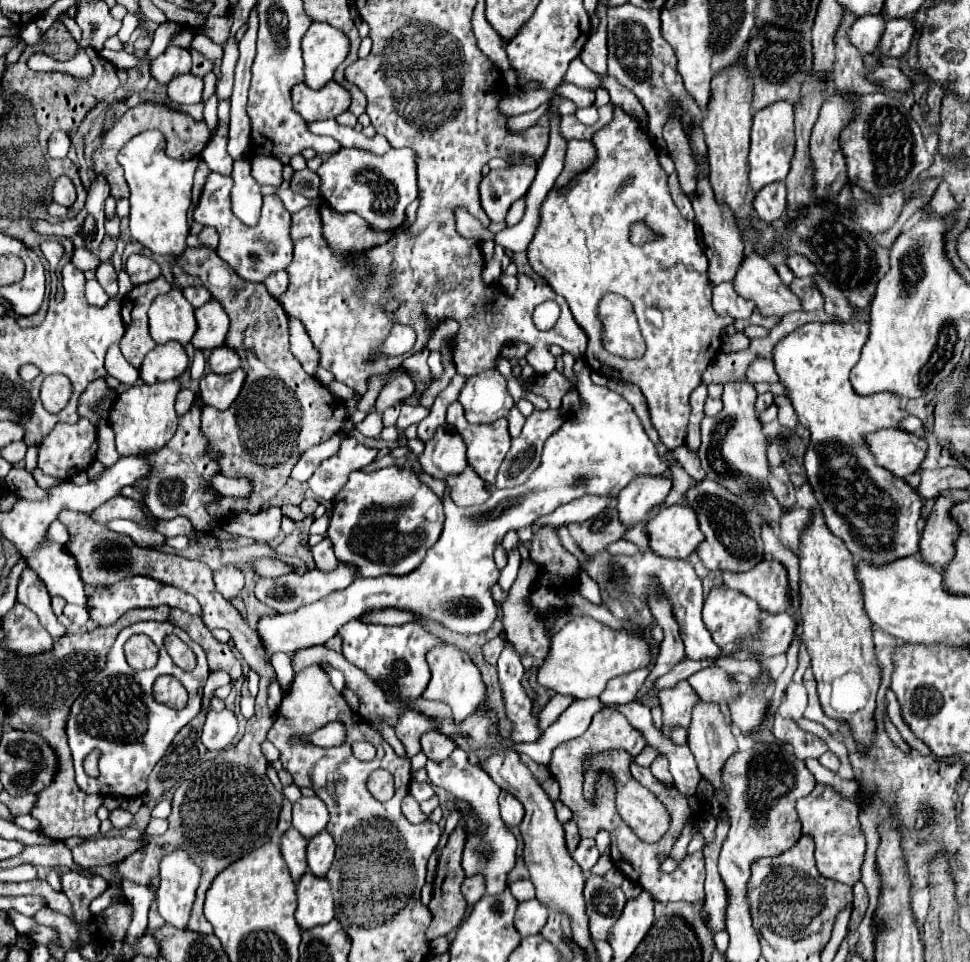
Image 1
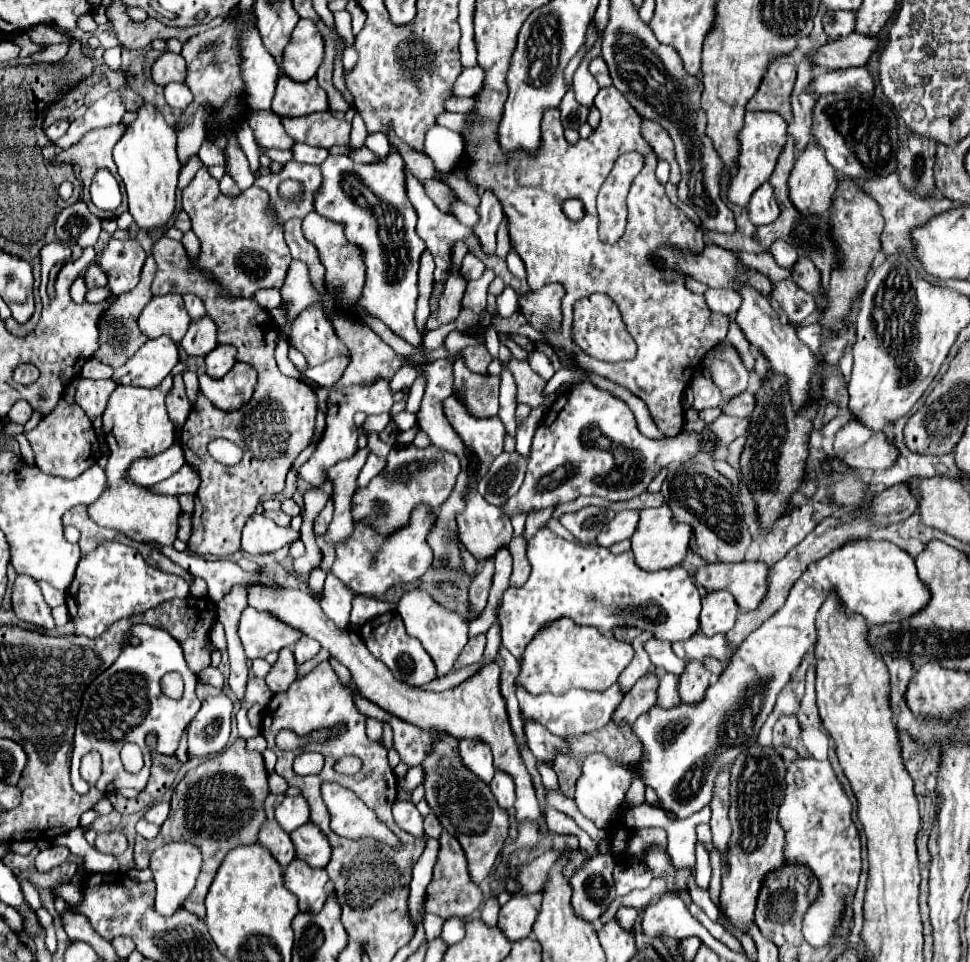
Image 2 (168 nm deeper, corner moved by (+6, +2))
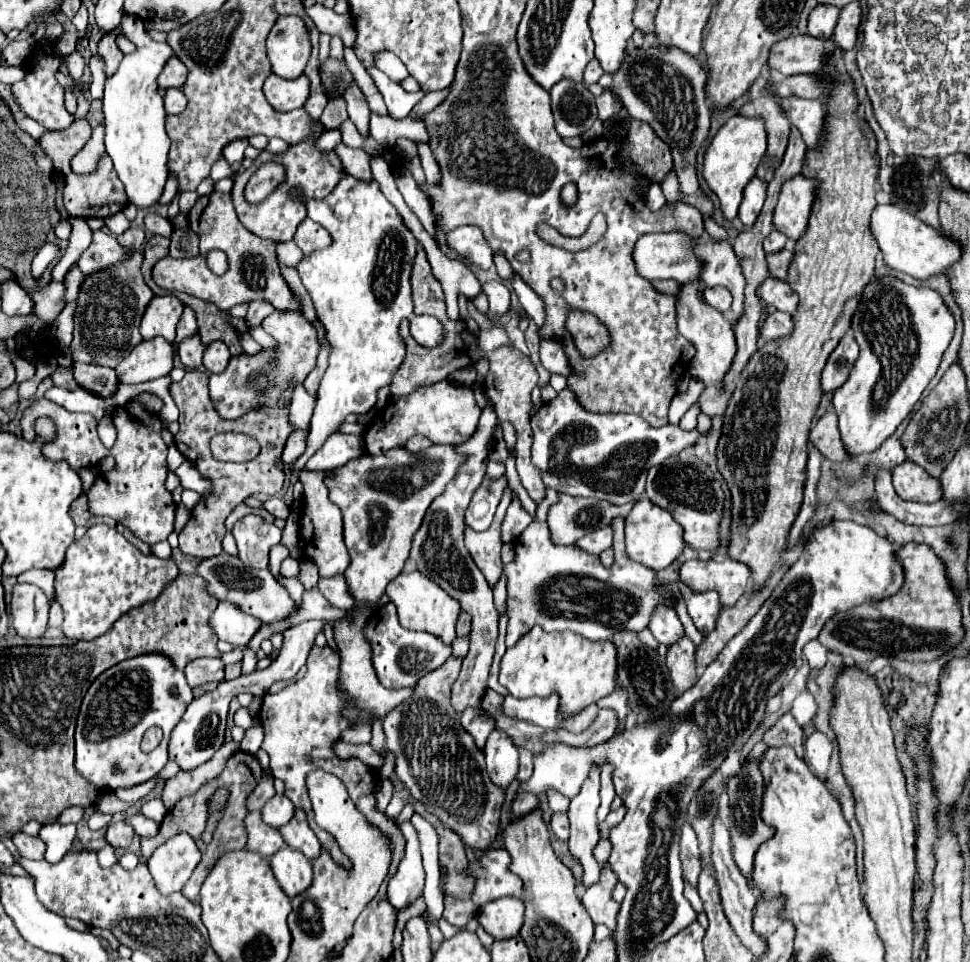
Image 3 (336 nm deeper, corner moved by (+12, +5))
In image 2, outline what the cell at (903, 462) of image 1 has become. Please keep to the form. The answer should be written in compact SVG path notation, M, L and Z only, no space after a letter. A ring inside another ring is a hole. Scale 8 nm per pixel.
M850 420L836 432L834 452L840 462L852 468L882 472L894 464L894 448L882 432L870 432L856 420Z

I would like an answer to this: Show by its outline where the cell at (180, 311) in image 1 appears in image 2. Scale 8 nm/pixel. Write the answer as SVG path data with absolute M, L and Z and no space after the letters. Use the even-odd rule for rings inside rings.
M180 294L154 296L138 318L140 330L150 340L158 336L170 336L174 344L182 340L182 336L188 330L188 324L190 324L190 316L184 308Z

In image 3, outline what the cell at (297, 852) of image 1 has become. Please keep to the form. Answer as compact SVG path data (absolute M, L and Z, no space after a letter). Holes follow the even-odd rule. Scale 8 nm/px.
M250 811L244 823L248 829L248 845L246 845L248 851L256 851L262 853L264 857L272 857L284 845L280 831L266 825L262 821L260 811Z

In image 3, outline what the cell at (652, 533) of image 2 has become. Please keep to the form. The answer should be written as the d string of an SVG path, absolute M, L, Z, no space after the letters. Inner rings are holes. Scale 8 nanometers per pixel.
M642 499L628 513L628 517L626 517L626 553L632 561L636 561L648 569L662 571L682 553L684 545L686 543L682 539L680 525L676 525L676 521L670 517L670 513L666 513L652 501Z

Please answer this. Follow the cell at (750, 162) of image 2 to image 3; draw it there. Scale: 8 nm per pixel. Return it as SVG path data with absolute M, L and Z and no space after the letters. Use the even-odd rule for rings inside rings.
M740 113L732 115L712 139L710 147L704 155L704 179L708 181L710 189L718 195L720 207L726 219L734 219L738 215L738 207L742 201L742 191L748 181L754 177L760 159L766 153L766 125L760 117L744 117Z

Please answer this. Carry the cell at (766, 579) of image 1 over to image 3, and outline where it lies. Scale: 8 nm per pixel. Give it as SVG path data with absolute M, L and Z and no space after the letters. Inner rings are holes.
M692 559L682 565L680 579L692 591L698 593L710 589L718 591L722 605L732 607L748 587L750 569L748 565L734 559L726 559L726 561Z

